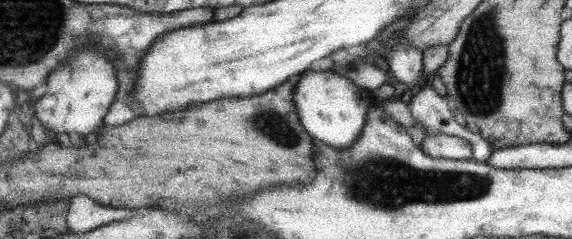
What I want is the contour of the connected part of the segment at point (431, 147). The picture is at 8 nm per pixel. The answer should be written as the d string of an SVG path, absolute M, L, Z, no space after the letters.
M440 132L425 136L422 148L430 157L434 158L470 160L474 156L471 144L464 138Z

